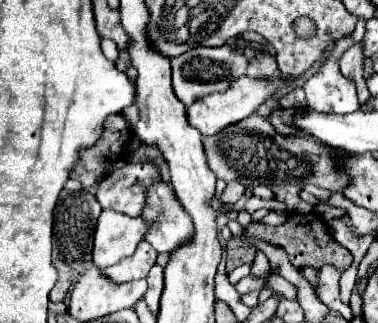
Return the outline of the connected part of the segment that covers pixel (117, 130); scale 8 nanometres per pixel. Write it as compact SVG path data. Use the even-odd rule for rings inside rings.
M110 115L104 121L104 129L96 145L80 149L80 159L70 171L70 177L80 181L82 187L92 187L106 165L110 165L112 157L124 155L124 141L128 141L130 137L132 133L126 127L126 119L122 115Z

